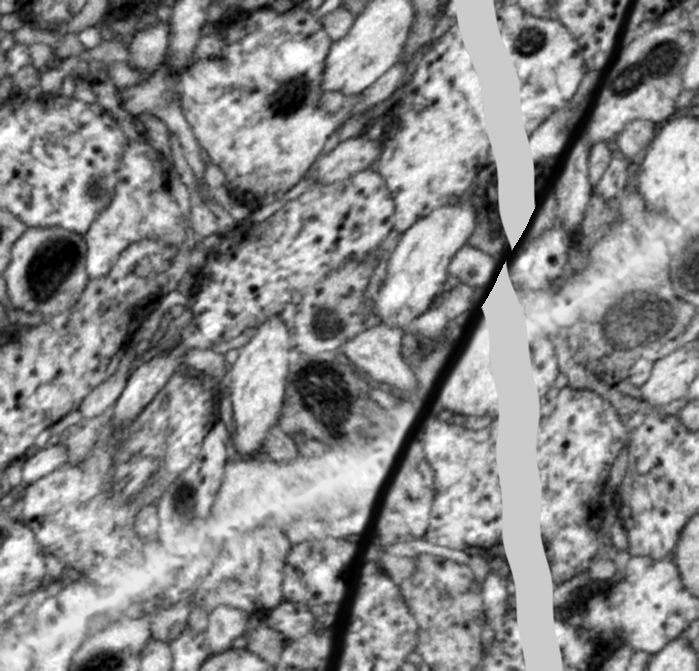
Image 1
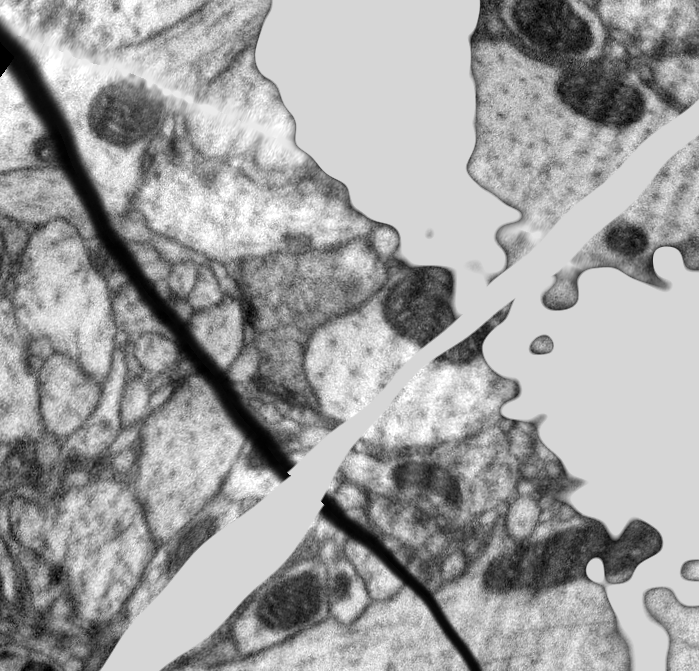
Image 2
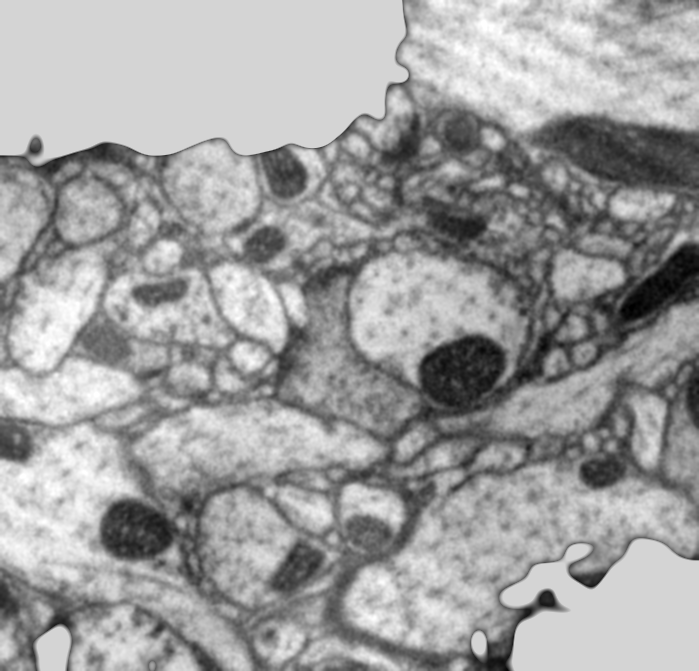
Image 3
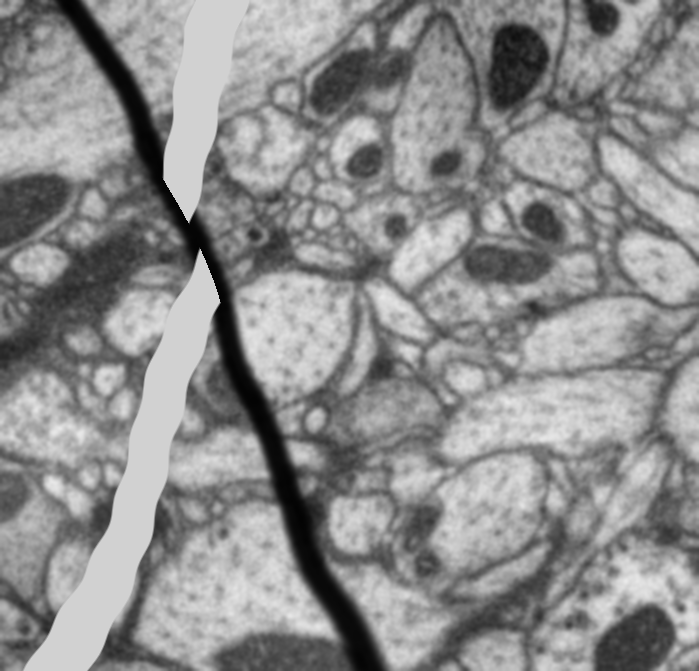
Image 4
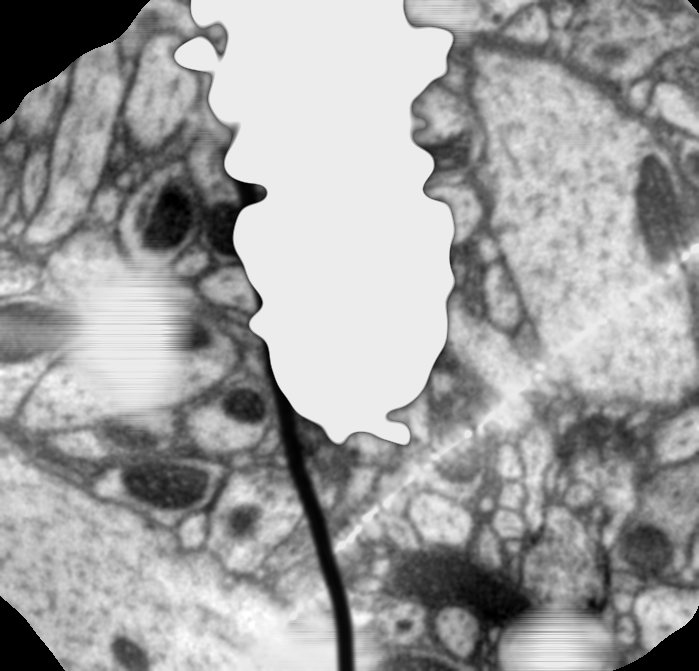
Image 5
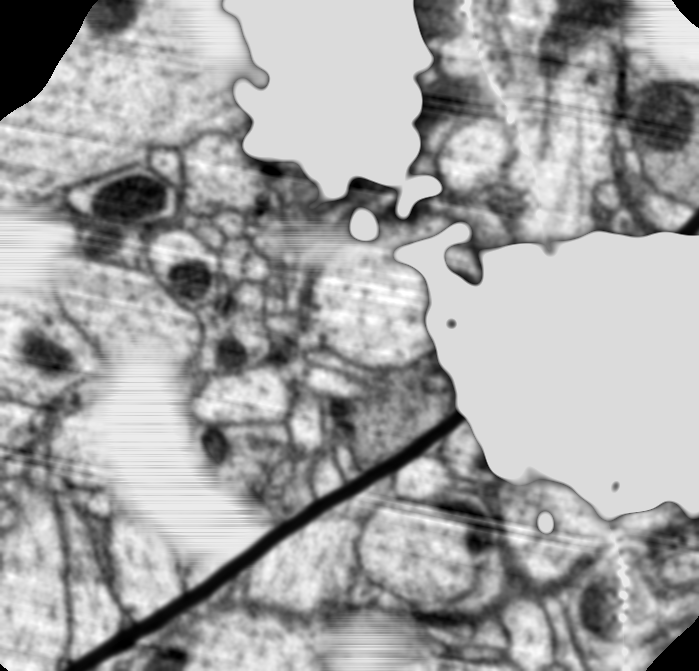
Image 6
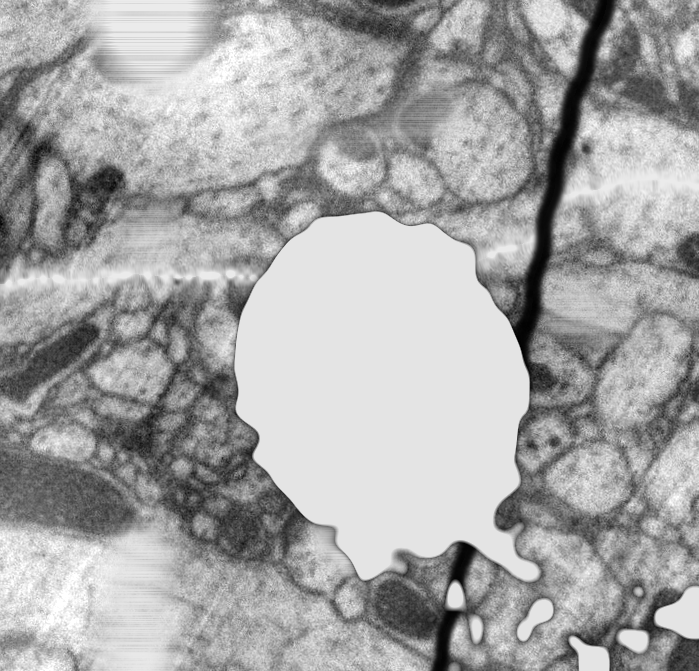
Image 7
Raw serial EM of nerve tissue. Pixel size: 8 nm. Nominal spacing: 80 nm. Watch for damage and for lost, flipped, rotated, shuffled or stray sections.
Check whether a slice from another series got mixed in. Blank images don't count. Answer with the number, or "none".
1

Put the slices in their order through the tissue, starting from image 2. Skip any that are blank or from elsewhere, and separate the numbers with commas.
2, 3, 7, 6, 4, 5

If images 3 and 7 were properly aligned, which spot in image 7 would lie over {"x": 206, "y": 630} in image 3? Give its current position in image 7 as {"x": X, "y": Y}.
{"x": 526, "y": 60}

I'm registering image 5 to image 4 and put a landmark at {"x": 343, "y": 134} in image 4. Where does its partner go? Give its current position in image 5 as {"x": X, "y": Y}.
{"x": 221, "y": 444}

